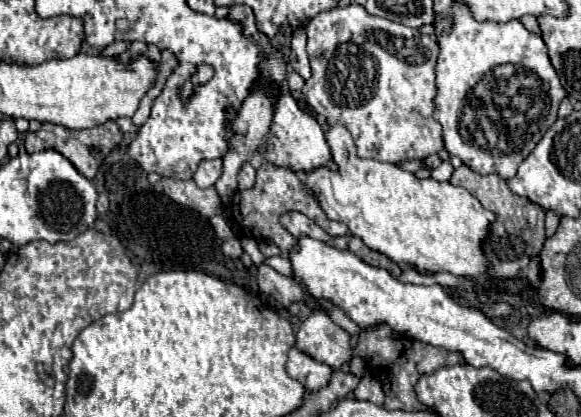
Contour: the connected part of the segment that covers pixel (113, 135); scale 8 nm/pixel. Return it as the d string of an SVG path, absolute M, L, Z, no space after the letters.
M109 120L103 126L95 126L95 128L87 128L87 130L67 130L63 126L55 126L55 124L43 124L41 130L37 132L27 132L25 138L25 150L29 154L33 152L41 152L41 150L57 150L59 154L63 154L75 168L79 174L83 174L87 180L93 180L101 160L105 156L109 156L109 152L123 140L123 134L117 126L117 122Z

